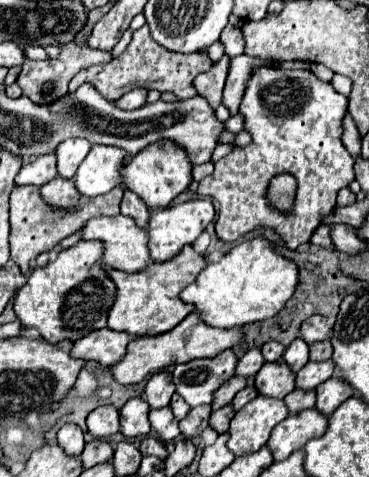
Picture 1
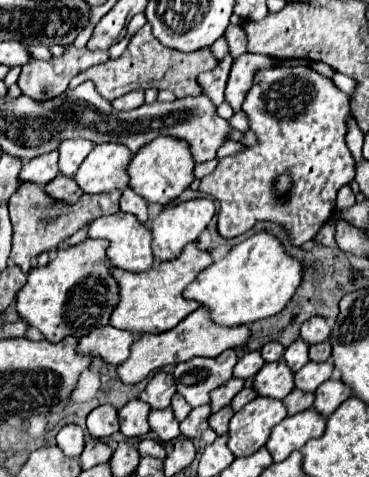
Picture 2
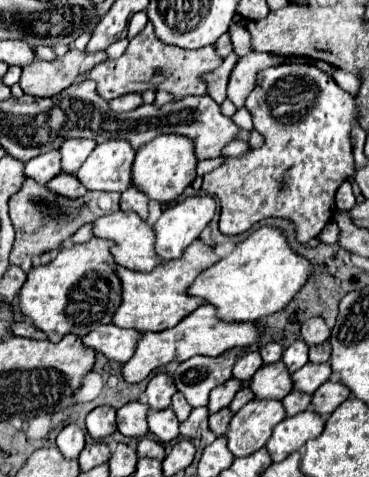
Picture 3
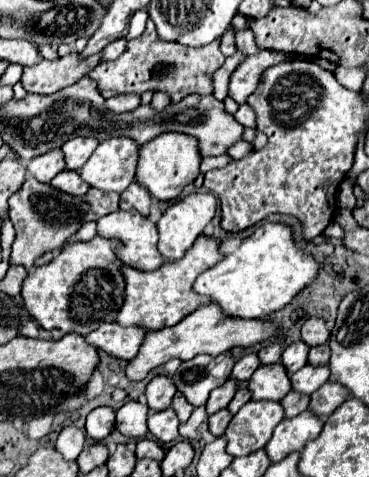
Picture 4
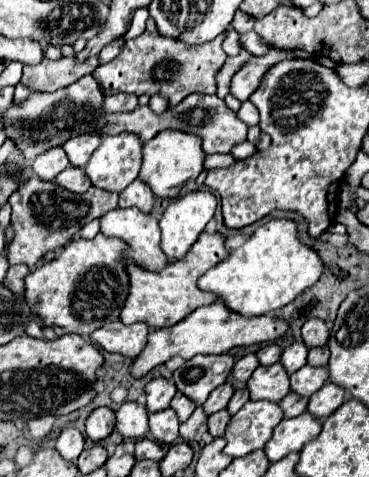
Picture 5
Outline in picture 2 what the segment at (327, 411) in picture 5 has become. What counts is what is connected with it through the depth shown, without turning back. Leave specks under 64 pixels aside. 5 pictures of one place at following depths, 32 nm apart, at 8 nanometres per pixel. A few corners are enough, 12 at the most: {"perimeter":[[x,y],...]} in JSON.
{"perimeter":[[326,380],[316,388],[314,408],[330,416],[352,388],[342,380]]}

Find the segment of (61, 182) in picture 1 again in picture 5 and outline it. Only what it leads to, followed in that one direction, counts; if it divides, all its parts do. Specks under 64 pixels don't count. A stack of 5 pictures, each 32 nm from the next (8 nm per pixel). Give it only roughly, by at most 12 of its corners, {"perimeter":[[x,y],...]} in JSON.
{"perimeter":[[66,168],[54,184],[84,194],[92,184],[82,168]]}

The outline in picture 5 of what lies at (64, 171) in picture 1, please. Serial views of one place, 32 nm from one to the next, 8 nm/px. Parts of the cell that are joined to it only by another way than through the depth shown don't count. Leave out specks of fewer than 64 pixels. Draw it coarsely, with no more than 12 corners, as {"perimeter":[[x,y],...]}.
{"perimeter":[[84,134],[62,148],[70,166],[82,168],[102,142],[100,136]]}

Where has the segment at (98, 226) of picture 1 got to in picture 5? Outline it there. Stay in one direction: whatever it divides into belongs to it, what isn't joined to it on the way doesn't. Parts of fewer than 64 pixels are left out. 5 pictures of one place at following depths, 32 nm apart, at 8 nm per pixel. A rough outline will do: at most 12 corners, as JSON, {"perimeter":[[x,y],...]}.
{"perimeter":[[138,208],[100,218],[100,232],[128,244],[124,260],[166,266],[160,226]]}

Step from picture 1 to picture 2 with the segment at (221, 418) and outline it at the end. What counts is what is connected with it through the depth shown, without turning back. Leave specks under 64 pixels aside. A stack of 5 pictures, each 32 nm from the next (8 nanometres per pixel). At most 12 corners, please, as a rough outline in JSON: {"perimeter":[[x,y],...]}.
{"perimeter":[[230,406],[210,416],[210,428],[220,436],[228,432],[234,416]]}

